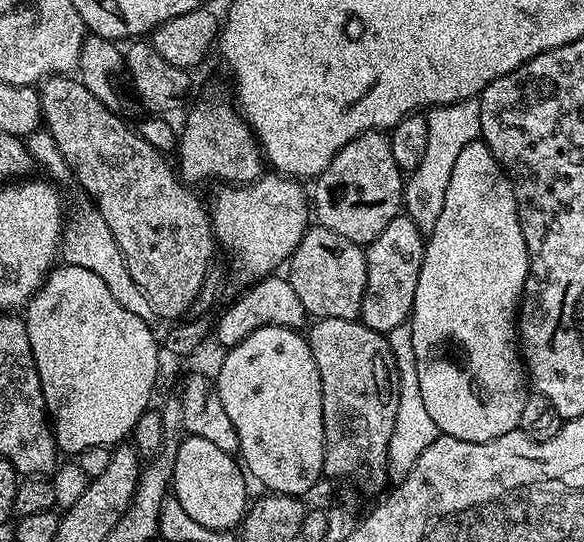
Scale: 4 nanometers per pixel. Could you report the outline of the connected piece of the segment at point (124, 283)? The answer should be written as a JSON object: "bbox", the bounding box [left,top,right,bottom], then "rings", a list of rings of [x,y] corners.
{"bbox":[60,200,157,323],"rings":[[[82,200],[74,208],[76,214],[67,219],[64,227],[64,234],[61,237],[60,258],[64,264],[82,266],[83,269],[90,270],[97,274],[102,282],[105,282],[110,294],[123,309],[130,311],[135,317],[142,318],[143,321],[151,323],[157,319],[157,312],[150,303],[148,296],[134,282],[129,268],[122,258],[121,250],[114,241],[114,236],[102,218],[100,211],[96,209],[93,201]]]}

